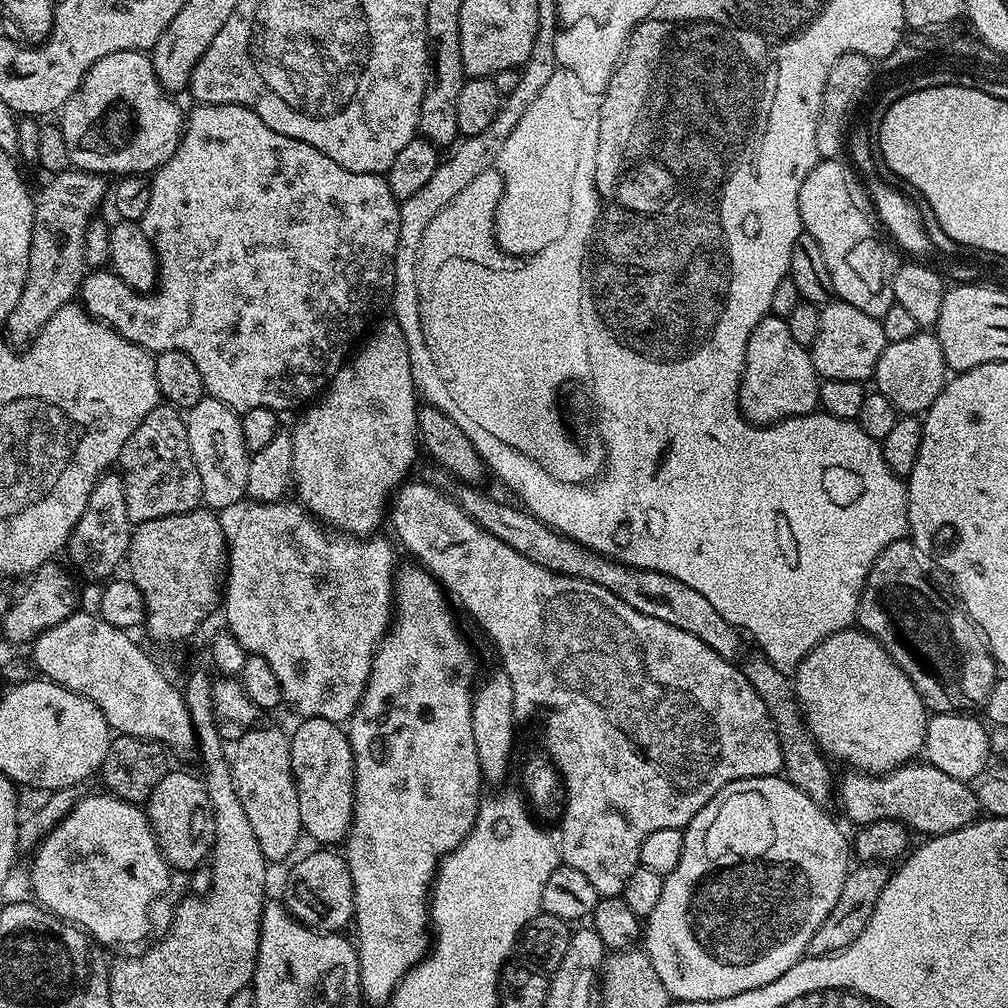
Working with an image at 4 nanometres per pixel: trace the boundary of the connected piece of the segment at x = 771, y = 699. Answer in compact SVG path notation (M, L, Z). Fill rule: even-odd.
M752 650L748 657L743 657L742 671L745 678L754 686L758 698L766 706L766 710L772 719L772 725L776 728L778 742L782 750L782 762L784 763L782 775L789 780L795 788L802 790L802 794L810 797L815 804L827 805L827 800L834 796L834 776L832 780L833 765L822 755L820 747L812 739L804 722L799 704L796 702L793 681L785 669L772 664L763 652Z

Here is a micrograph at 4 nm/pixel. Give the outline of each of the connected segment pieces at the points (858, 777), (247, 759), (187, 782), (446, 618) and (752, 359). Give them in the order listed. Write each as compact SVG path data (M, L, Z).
M909 762L883 774L845 772L848 773L838 780L838 800L840 796L845 814L856 826L880 819L899 820L913 833L925 832L923 835L931 838L962 830L962 826L975 824L981 815L975 791L965 781L950 778L950 774L942 774L927 762Z
M264 727L252 728L241 740L235 741L233 748L236 749L231 749L230 763L236 793L242 802L242 810L246 810L246 818L250 818L250 826L258 838L258 846L262 846L265 860L275 862L286 859L295 850L296 843L302 837L302 814L298 810L298 790L290 766L289 733L280 728Z
M170 770L148 795L146 811L164 859L173 869L192 872L213 855L216 846L216 810L209 785L199 775Z
M411 566L401 567L394 577L394 619L388 634L376 650L376 657L370 670L368 685L360 704L351 720L347 721L346 731L352 747L352 770L356 789L356 805L352 811L352 829L348 832L342 855L348 862L350 878L354 882L354 943L357 947L358 966L360 967L360 995L372 1004L387 1005L392 999L392 992L398 987L404 975L427 957L430 951L430 889L436 879L441 860L457 848L463 840L468 839L470 830L476 821L482 799L482 777L478 766L478 754L474 750L474 730L470 726L472 717L472 697L476 680L476 660L472 657L472 648L464 641L458 625L452 621L452 612L448 609L449 597L439 580L435 580L425 568Z
M767 315L754 326L746 346L744 376L740 382L740 412L749 424L779 424L788 416L805 416L817 411L820 380L809 349L790 338L790 326L783 316Z

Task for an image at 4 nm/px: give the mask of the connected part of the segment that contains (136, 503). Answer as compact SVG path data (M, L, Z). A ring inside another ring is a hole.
M167 402L150 410L138 430L126 438L126 446L120 451L118 472L124 479L126 514L133 525L201 507L202 478L198 478L198 466L194 466L190 454L188 426L185 417Z

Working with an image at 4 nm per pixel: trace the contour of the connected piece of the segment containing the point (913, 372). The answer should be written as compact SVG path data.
M921 330L903 342L885 343L882 358L878 358L874 388L896 407L897 413L923 414L938 398L949 376L950 369L938 338L931 331Z

